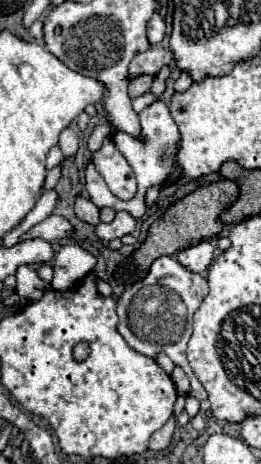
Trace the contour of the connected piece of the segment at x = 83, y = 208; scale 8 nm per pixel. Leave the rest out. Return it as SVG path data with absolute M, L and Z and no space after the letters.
M77 198L77 202L75 202L75 214L81 220L85 220L85 222L89 222L93 226L97 226L101 222L99 220L99 208L91 200L85 200L85 198Z

